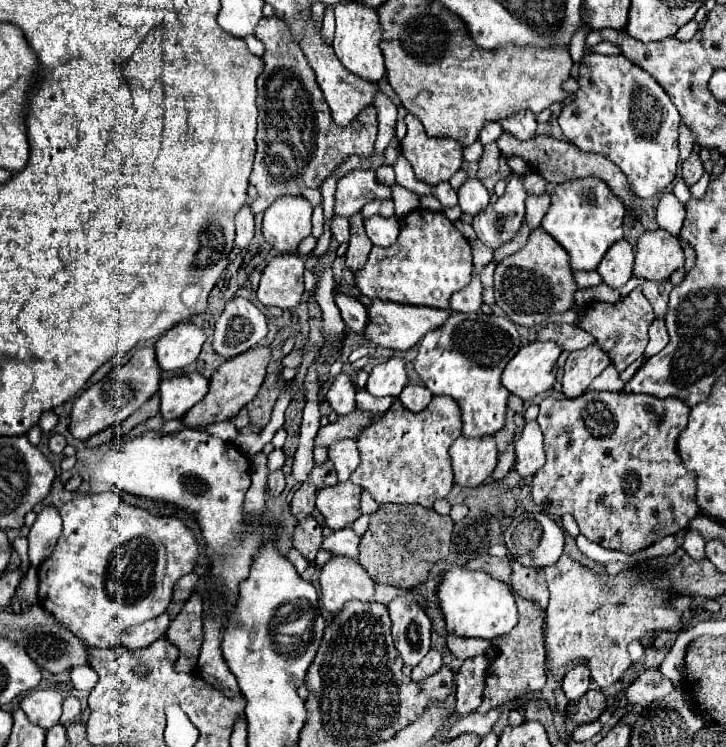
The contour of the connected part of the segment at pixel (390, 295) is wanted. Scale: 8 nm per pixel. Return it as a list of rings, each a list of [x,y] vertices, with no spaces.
[[[418,208],[410,214],[406,214],[400,220],[400,236],[394,246],[382,248],[374,246],[364,270],[360,270],[354,280],[360,292],[368,298],[380,298],[386,302],[398,302],[398,304],[418,304],[418,306],[432,306],[432,308],[450,308],[448,300],[454,292],[468,286],[472,278],[472,254],[468,240],[454,228],[454,224],[442,214]]]

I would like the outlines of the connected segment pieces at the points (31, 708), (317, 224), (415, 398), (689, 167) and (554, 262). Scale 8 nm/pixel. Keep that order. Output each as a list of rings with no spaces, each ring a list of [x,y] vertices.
[[[32,690],[22,696],[20,708],[26,712],[30,722],[48,730],[58,724],[62,714],[62,696],[56,690]]]
[[[318,204],[312,214],[312,236],[314,238],[322,234],[322,226],[324,226],[324,212],[322,212],[322,204]]]
[[[408,384],[402,394],[398,396],[398,400],[402,402],[402,406],[410,412],[422,412],[430,400],[432,400],[432,394],[424,388],[424,386],[418,386],[418,384]]]
[[[692,152],[688,156],[688,160],[682,162],[682,178],[688,186],[696,184],[700,180],[700,176],[704,174],[704,168],[702,168],[702,160],[698,156],[698,152]]]
[[[532,230],[524,248],[516,254],[506,256],[496,264],[494,272],[494,292],[496,304],[504,310],[504,314],[526,328],[540,326],[548,316],[566,312],[574,306],[574,292],[578,290],[572,268],[568,264],[568,254],[558,246],[558,242],[546,234],[546,230]]]

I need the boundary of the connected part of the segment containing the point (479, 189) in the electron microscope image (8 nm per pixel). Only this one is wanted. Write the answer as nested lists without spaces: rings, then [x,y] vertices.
[[[468,178],[460,190],[458,190],[458,204],[462,208],[462,212],[476,216],[480,210],[484,210],[490,202],[486,188],[482,186],[482,182],[478,178]]]

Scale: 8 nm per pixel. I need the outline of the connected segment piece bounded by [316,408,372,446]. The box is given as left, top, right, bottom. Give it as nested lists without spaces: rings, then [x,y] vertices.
[[[356,408],[346,416],[338,416],[336,422],[322,426],[316,436],[316,444],[330,446],[334,440],[340,440],[340,438],[356,438],[370,424],[372,424],[372,416],[368,412]]]

